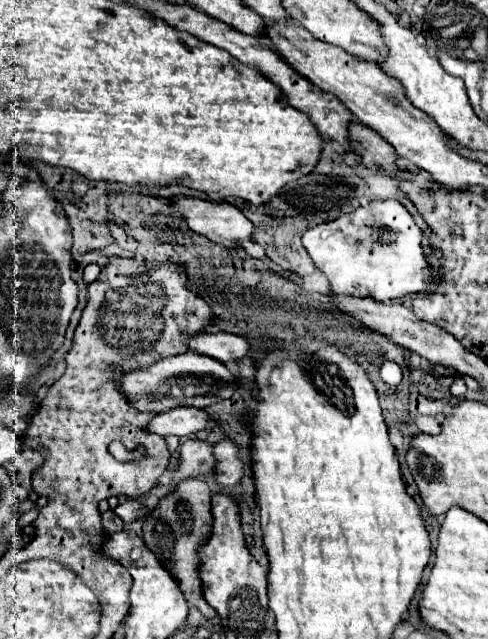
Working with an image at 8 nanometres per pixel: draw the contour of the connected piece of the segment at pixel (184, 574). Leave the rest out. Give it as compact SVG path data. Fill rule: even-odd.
M190 478L180 482L170 494L160 498L158 506L144 518L144 542L160 558L160 562L180 580L182 592L190 606L196 606L206 620L216 618L216 610L204 602L202 582L198 578L198 548L208 540L212 532L212 510L210 510L210 488L202 478Z

